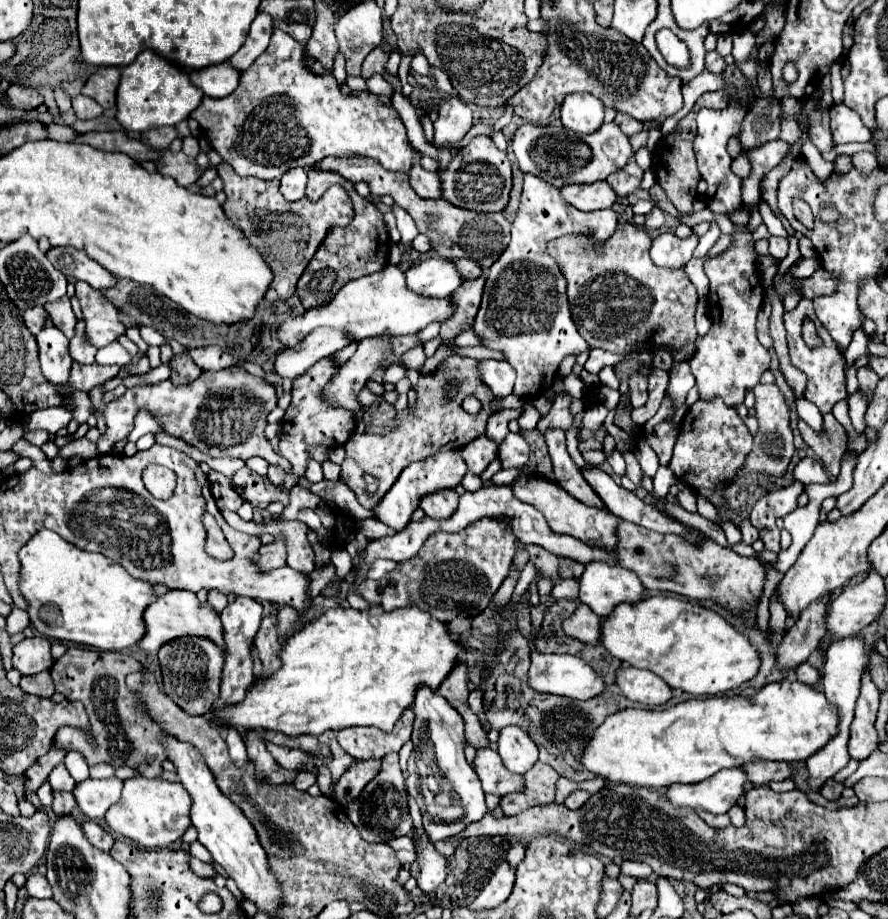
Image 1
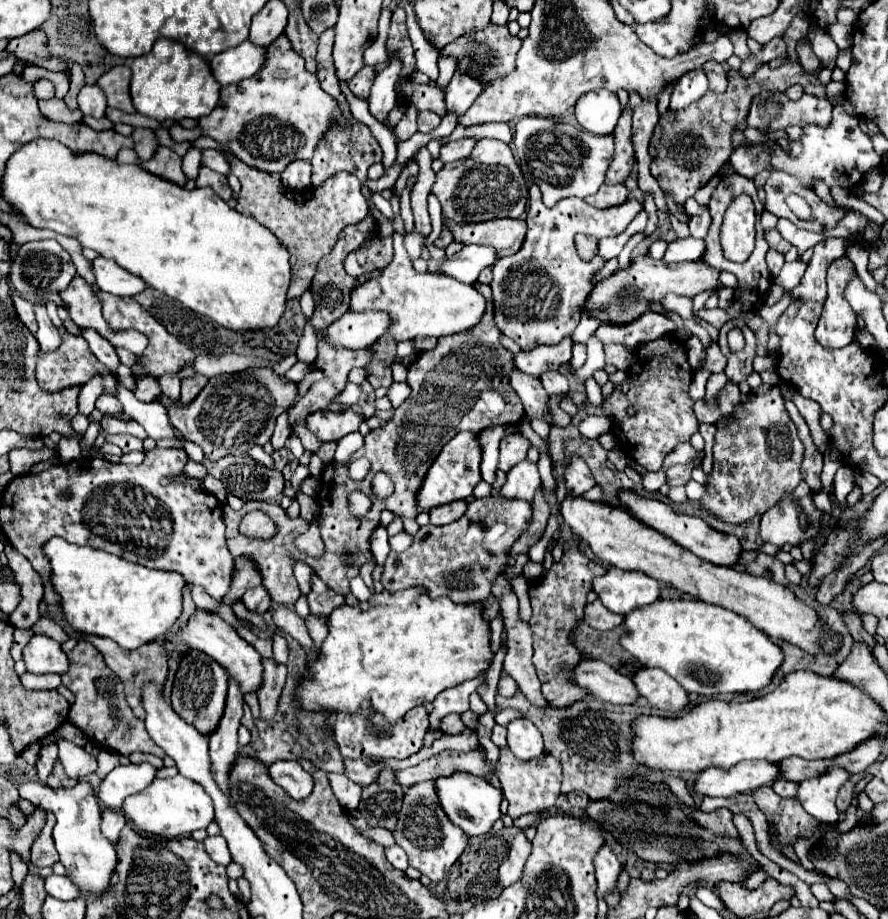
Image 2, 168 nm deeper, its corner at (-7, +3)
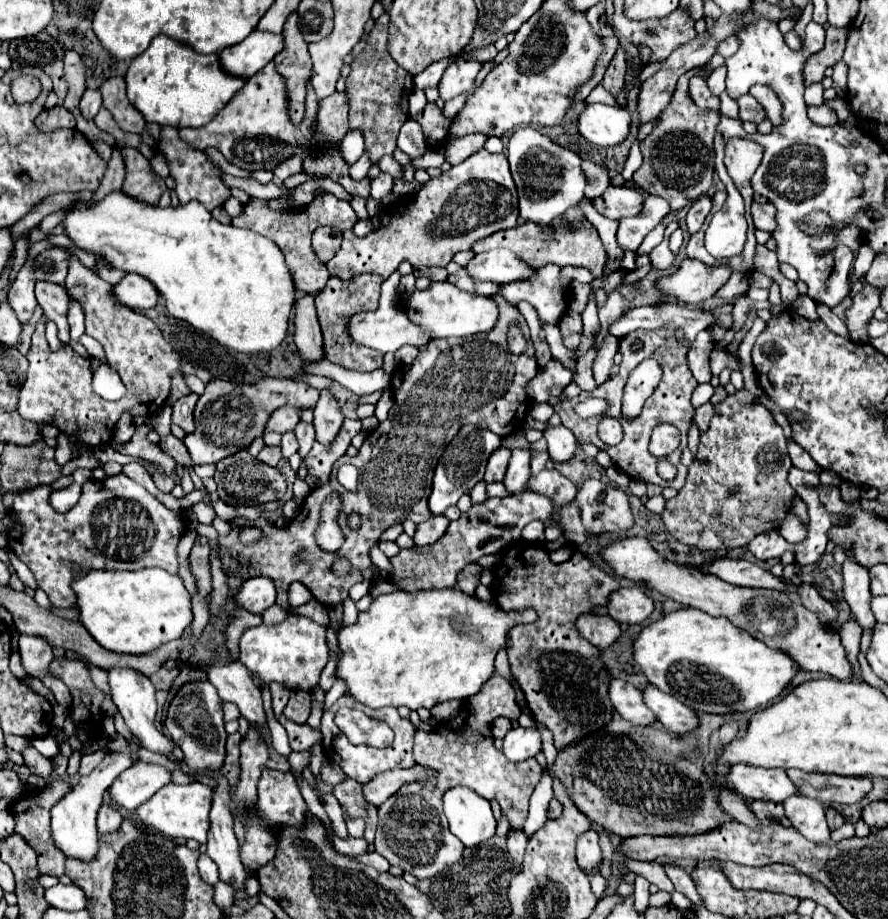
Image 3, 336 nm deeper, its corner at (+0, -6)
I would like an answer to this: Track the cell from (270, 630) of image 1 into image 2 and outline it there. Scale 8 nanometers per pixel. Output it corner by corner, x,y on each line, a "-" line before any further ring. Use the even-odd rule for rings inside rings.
263,658
263,682
261,690
257,692
261,704
261,718
269,720
275,716
277,700
285,686
285,678
287,678
287,666
277,664
273,658

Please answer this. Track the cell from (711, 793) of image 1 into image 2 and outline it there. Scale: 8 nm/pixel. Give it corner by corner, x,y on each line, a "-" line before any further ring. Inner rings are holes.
739,762
729,770
703,770
693,782
693,790
703,796
731,798
737,794
751,794
755,788
771,784
779,778
777,764
771,762

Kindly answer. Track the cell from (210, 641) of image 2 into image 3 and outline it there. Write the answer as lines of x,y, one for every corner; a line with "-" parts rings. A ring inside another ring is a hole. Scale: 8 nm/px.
214,659
214,665
210,667
208,681
216,687
222,701
232,701
238,705
240,715
260,731
266,729
266,713
262,705
262,693
252,683
250,671
240,661
234,663
222,663
220,659

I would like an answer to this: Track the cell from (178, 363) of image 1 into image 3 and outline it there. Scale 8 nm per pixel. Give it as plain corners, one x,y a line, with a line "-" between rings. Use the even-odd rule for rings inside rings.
190,393
186,397
180,397
172,407
174,407
174,413
172,413
172,423
178,425
184,433
194,433
194,405
198,401
198,395
196,393

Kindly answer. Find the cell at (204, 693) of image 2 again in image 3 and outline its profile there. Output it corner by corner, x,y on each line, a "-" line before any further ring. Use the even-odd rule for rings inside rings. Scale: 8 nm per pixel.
208,681
186,683
174,701
170,703
166,717
166,731
170,739
182,749
184,763
190,771
202,771
206,767
222,767
226,757
226,731
222,721
222,699
214,691
214,685

